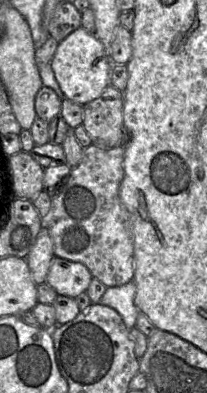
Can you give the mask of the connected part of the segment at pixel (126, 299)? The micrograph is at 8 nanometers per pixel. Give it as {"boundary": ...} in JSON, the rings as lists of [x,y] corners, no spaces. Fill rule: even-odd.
{"boundary":[[[132,280],[121,286],[107,287],[99,302],[117,311],[129,330],[136,327],[136,321],[140,314],[134,304],[135,293],[136,284]]]}

